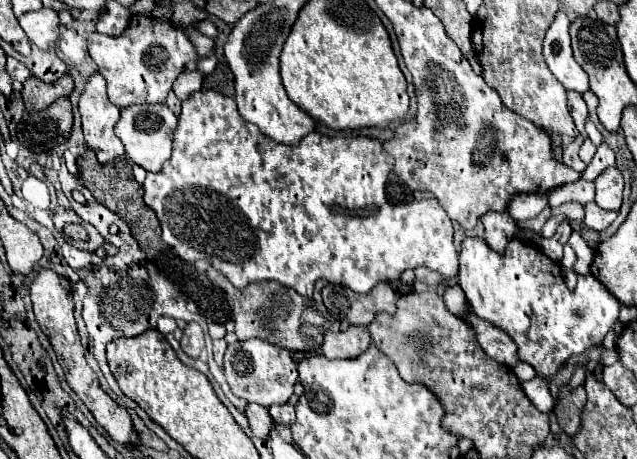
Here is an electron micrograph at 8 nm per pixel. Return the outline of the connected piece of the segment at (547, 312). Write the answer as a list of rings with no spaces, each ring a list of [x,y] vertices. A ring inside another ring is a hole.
[[[465,238],[459,254],[459,286],[463,288],[471,310],[479,318],[485,318],[505,330],[517,344],[519,360],[531,364],[537,374],[549,380],[571,354],[583,354],[591,346],[601,344],[605,334],[613,330],[621,308],[621,304],[591,273],[579,275],[576,288],[569,290],[563,282],[561,264],[549,260],[543,252],[521,244],[519,240],[511,240],[505,252],[499,254],[491,250],[483,238]]]

